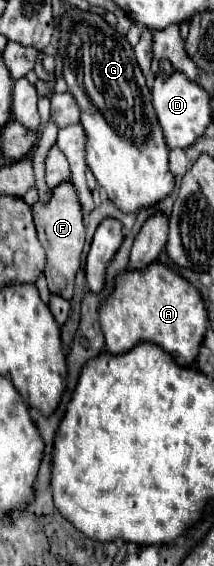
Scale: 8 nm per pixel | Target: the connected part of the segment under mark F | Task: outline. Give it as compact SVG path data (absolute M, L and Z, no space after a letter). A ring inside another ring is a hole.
M61 183L51 201L47 205L35 203L33 207L33 217L37 225L37 235L39 241L47 253L47 265L45 265L45 277L49 283L49 291L53 295L61 295L65 299L71 299L73 295L73 283L75 283L75 273L81 267L81 251L85 243L85 225L83 225L83 215L81 215L81 205L77 201L77 193L71 183Z

